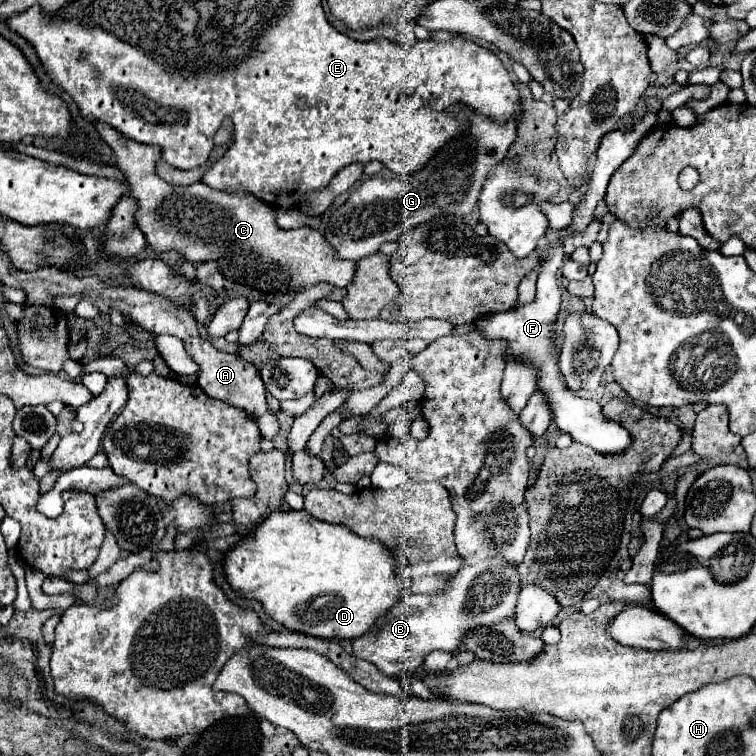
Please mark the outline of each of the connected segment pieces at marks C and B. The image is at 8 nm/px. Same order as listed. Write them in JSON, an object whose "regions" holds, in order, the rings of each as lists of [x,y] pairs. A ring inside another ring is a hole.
{"regions":[[[[98,124],[96,130],[112,148],[116,164],[130,186],[130,196],[138,204],[134,222],[158,254],[176,250],[192,264],[216,260],[224,278],[264,294],[304,292],[318,282],[346,288],[354,280],[356,262],[338,258],[322,232],[310,228],[282,230],[276,226],[276,212],[250,196],[214,190],[202,182],[170,186],[154,170],[160,162],[158,146],[134,142],[106,124]]],[[[482,560],[474,566],[464,566],[446,594],[406,596],[380,616],[376,630],[352,640],[352,650],[358,658],[372,662],[382,674],[406,678],[414,672],[432,650],[452,652],[460,646],[464,634],[478,626],[492,626],[502,618],[512,618],[520,594],[520,578],[516,566],[500,564],[498,560]]]]}

